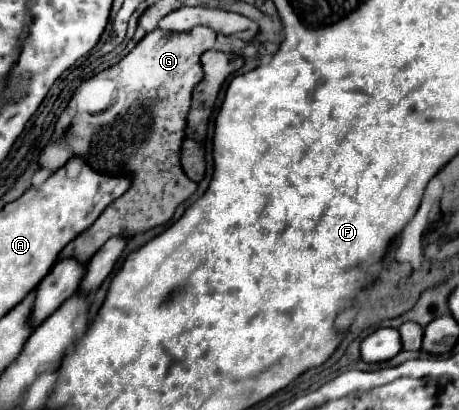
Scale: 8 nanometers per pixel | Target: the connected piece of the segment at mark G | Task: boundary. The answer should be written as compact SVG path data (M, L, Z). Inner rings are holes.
M204 25L184 33L154 29L120 63L104 71L106 75L112 73L116 81L114 99L106 111L90 115L66 109L58 119L52 141L40 155L40 167L56 171L68 159L82 157L92 169L132 175L128 193L108 205L90 229L70 241L60 259L74 257L86 263L114 235L136 235L168 223L178 205L194 195L198 185L186 177L180 165L180 149L186 137L192 91L204 77L200 55L212 49L214 41L216 33Z

